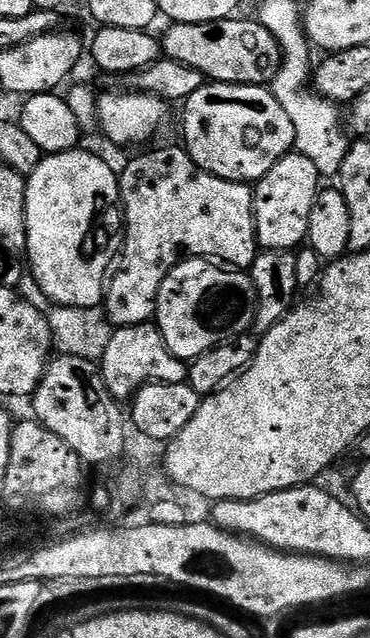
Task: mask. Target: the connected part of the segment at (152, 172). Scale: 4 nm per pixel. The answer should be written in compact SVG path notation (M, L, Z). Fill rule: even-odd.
M177 147L177 149L153 149L150 153L139 154L134 161L126 163L125 170L120 170L119 184L121 186L121 208L123 210L123 244L119 249L119 260L116 262L111 276L108 278L103 302L105 316L108 317L110 325L120 327L122 325L143 325L152 322L157 311L157 296L161 290L163 279L167 279L169 272L180 261L190 257L212 259L214 262L224 263L237 271L248 271L253 266L253 261L257 258L259 252L259 246L257 243L257 232L255 231L255 221L253 219L253 190L246 182L219 179L215 175L203 171L197 166L195 159L191 159L191 155L187 150L183 147Z

